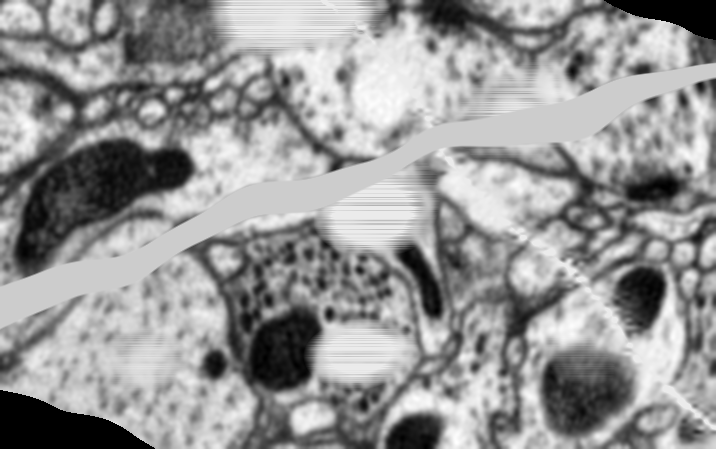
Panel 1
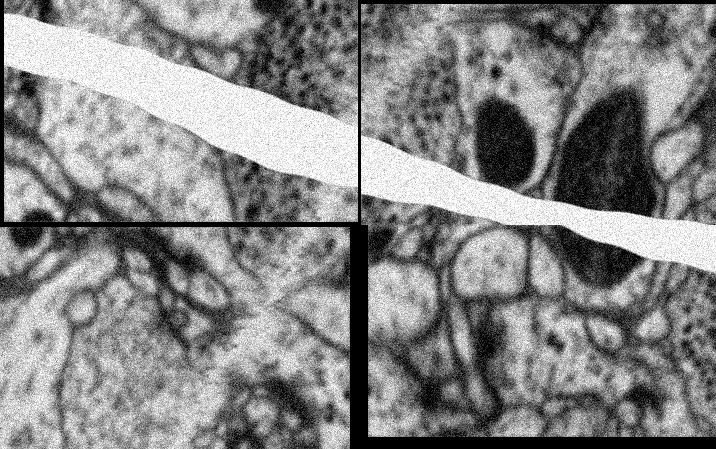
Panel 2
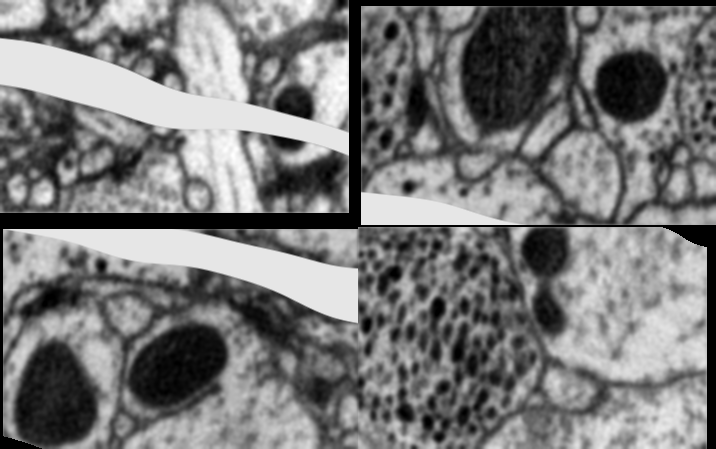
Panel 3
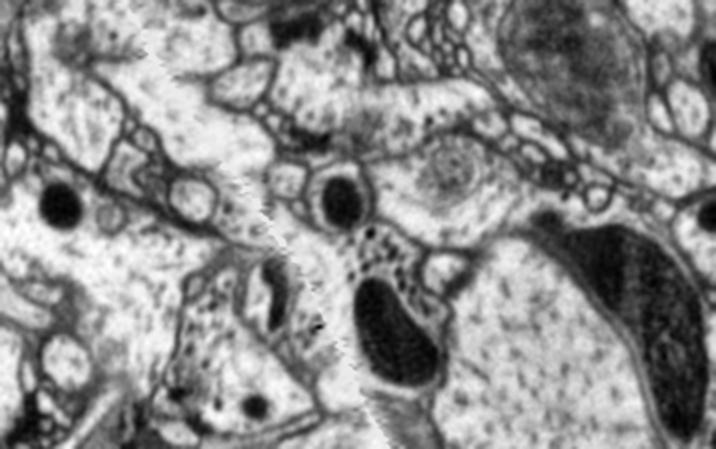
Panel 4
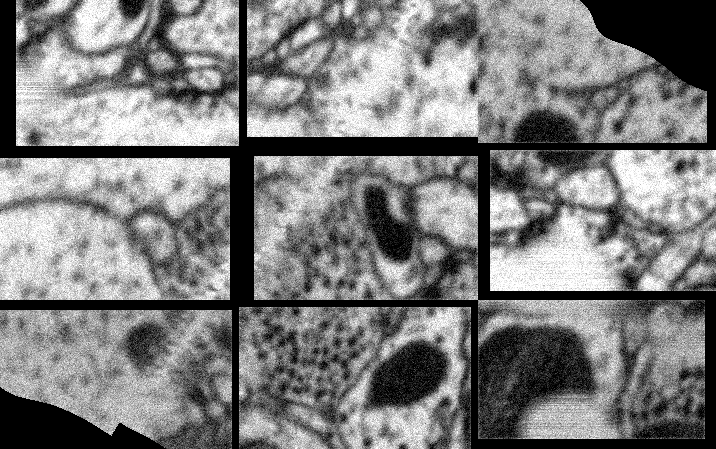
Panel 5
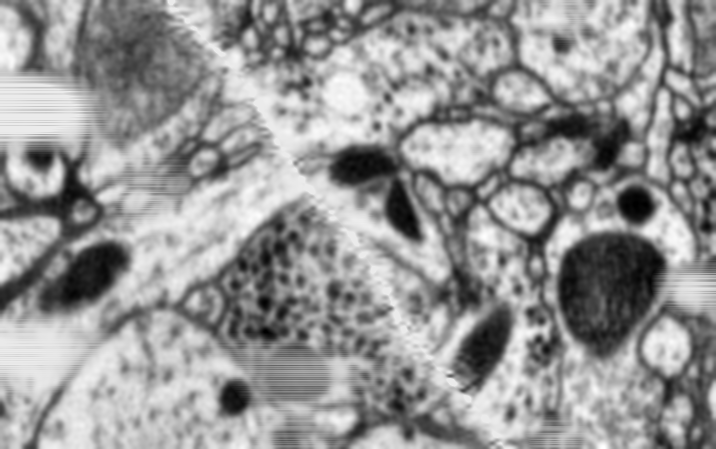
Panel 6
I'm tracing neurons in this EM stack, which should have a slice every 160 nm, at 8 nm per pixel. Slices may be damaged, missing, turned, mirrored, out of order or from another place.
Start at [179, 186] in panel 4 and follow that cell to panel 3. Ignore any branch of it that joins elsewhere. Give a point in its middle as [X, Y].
[578, 162]

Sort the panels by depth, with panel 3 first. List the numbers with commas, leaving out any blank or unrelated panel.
3, 2, 5, 6, 1, 4

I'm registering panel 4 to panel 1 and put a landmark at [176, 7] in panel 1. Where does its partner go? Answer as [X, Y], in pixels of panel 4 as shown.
[591, 85]

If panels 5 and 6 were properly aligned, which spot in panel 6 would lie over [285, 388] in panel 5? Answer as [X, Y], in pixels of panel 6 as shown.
[380, 409]

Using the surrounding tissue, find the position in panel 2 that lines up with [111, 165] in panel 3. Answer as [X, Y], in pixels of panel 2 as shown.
[173, 323]

